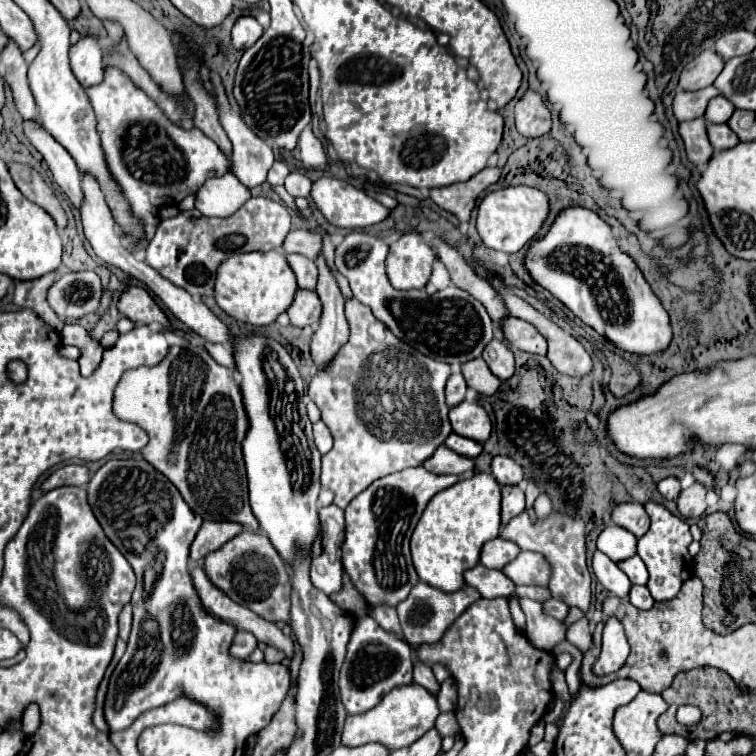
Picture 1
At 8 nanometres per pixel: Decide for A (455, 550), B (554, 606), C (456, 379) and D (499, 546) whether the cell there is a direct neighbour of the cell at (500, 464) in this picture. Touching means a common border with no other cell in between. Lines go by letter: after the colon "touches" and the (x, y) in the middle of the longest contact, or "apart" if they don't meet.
A: touches (495, 479)
B: apart
C: apart
D: apart

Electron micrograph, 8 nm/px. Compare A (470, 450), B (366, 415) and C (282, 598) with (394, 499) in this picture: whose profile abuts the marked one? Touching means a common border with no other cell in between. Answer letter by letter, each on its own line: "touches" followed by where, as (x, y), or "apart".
A: apart
B: touches (381, 477)
C: apart

